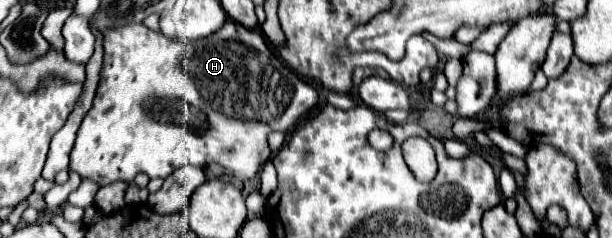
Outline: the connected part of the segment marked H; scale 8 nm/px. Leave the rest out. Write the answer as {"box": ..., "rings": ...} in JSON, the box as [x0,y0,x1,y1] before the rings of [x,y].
{"box":[70,19,318,185],"rings":[[[228,19],[224,23],[222,29],[218,29],[216,33],[212,33],[212,37],[204,37],[200,41],[184,41],[184,37],[176,37],[170,39],[166,35],[162,35],[162,31],[152,31],[148,29],[144,23],[136,23],[136,25],[122,25],[116,29],[106,29],[104,31],[104,65],[102,65],[102,81],[98,85],[96,97],[94,97],[94,105],[92,109],[86,113],[78,133],[76,133],[76,143],[74,149],[70,153],[70,171],[78,173],[80,177],[92,179],[98,185],[108,185],[112,181],[132,181],[138,173],[146,173],[148,177],[168,177],[174,169],[190,163],[196,167],[206,167],[210,163],[220,163],[222,167],[226,167],[236,179],[240,181],[248,181],[254,179],[256,173],[260,171],[260,167],[270,159],[270,147],[266,141],[266,135],[270,131],[292,131],[298,123],[298,119],[308,113],[318,101],[318,91],[306,83],[304,79],[300,79],[268,45],[266,37],[262,33],[258,33],[256,29],[246,29],[242,25],[238,25],[236,21]]]}

